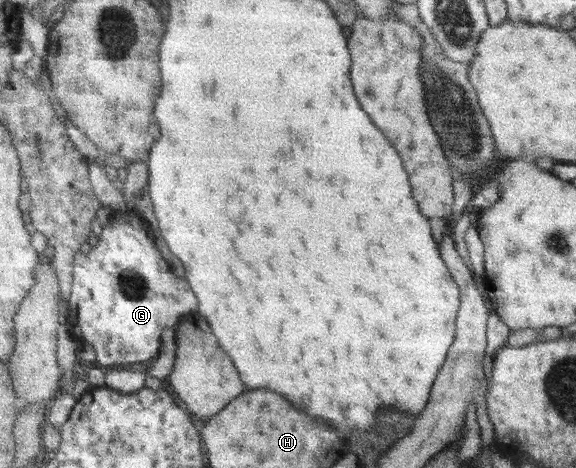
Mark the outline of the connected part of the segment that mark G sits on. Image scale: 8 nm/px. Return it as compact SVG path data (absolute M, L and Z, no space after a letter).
M132 222L119 227L106 225L97 245L87 254L76 256L73 289L68 301L68 323L75 329L81 344L91 345L95 349L97 366L108 370L156 358L163 331L175 330L185 315L199 312L199 299L191 291L189 281L177 277L169 265L155 247L155 239L149 235L149 231Z

